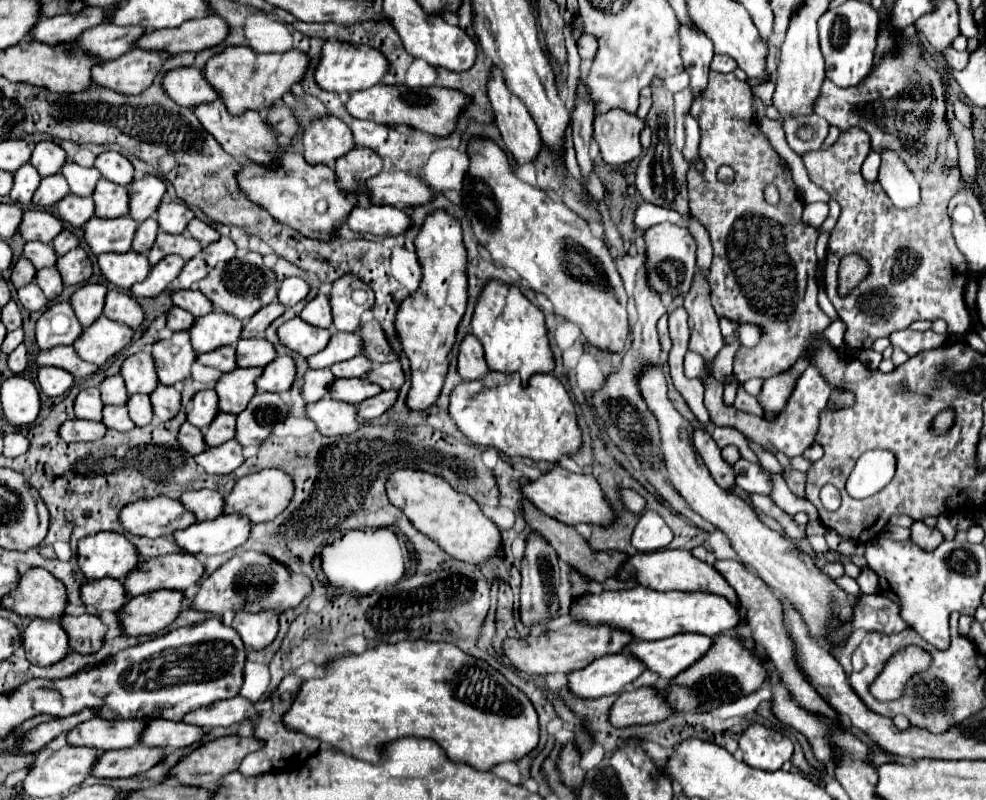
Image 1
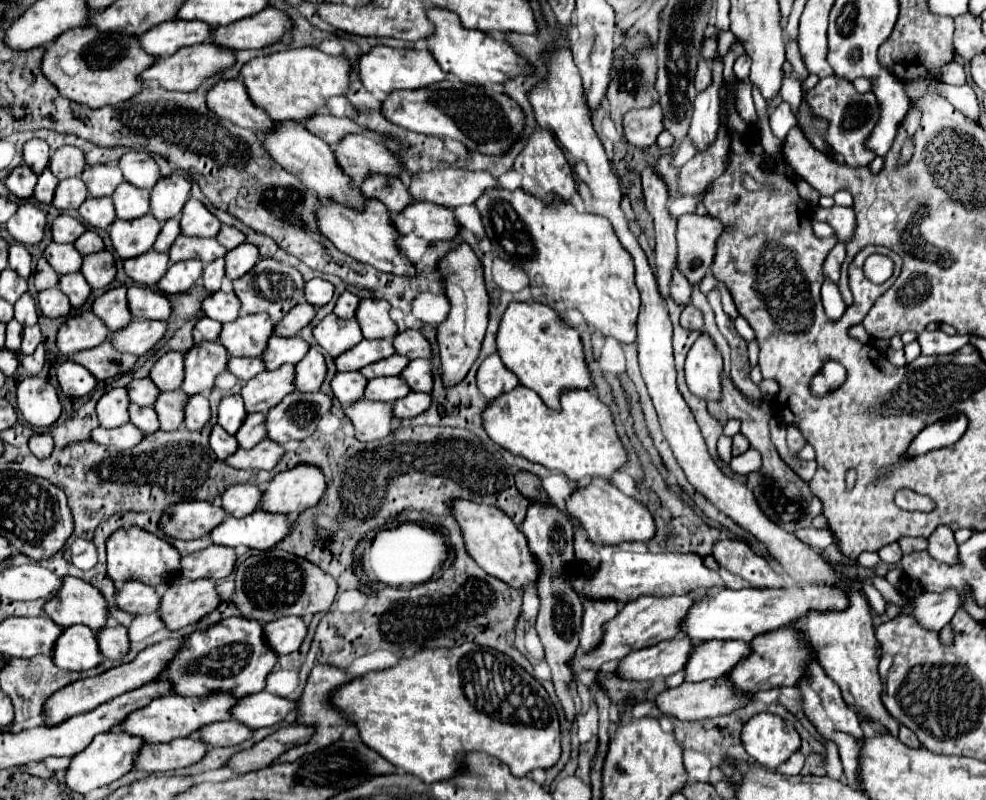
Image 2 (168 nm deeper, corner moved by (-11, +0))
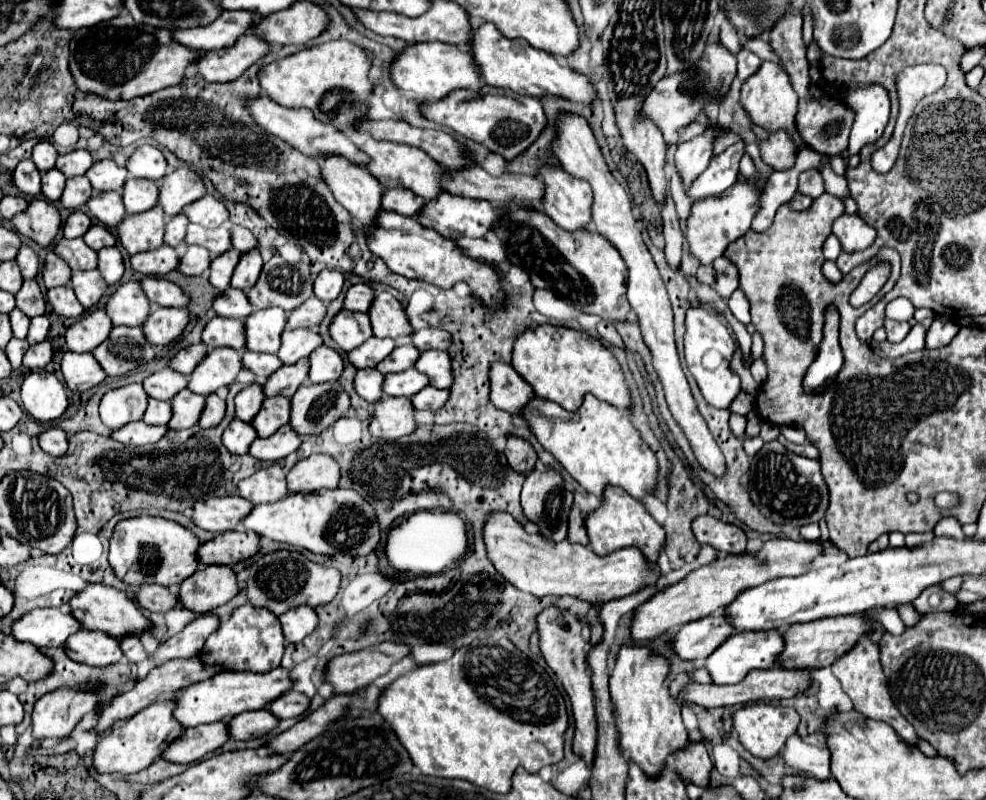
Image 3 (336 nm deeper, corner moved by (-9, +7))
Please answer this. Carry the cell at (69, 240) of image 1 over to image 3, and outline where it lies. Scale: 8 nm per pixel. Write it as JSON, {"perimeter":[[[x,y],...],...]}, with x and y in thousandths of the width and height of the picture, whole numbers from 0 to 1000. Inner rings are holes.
{"perimeter":[[[94,279],[92,284],[90,284],[90,289],[84,294],[84,301],[92,309],[92,311],[96,311],[96,314],[100,314],[100,311],[104,311],[104,309],[111,309],[111,306],[117,306],[117,296],[115,296],[115,291],[111,291],[104,281],[100,281],[100,279]]]}

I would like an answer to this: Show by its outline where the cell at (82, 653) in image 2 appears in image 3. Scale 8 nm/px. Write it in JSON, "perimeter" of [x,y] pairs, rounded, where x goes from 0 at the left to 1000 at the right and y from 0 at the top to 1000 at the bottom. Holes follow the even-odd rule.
{"perimeter":[[[82,786],[70,796],[66,804],[66,816],[70,824],[94,834],[106,834],[123,824],[121,801],[102,789]]]}

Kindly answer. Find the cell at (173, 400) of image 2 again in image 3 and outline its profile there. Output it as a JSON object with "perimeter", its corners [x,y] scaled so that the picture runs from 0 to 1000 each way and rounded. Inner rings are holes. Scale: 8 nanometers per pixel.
{"perimeter":[[[184,486],[184,491],[180,491],[173,499],[175,521],[171,526],[171,536],[196,534],[202,526],[202,516],[204,516],[206,506],[208,506],[208,496],[194,491],[192,486]]]}

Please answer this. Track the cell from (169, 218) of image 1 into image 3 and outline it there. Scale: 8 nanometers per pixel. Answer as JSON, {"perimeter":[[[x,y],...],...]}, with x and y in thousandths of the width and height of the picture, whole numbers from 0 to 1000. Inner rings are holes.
{"perimeter":[[[212,241],[206,244],[204,249],[196,251],[194,256],[190,256],[186,261],[186,266],[190,269],[190,274],[194,279],[200,279],[200,281],[210,284],[210,286],[224,284],[232,274],[232,266],[230,266],[228,256],[224,251],[220,251],[218,246],[214,246]]]}

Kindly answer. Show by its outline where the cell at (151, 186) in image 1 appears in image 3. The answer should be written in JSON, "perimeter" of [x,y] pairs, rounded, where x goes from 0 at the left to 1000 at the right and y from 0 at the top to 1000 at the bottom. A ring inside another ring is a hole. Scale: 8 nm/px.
{"perimeter":[[[186,206],[163,224],[159,256],[167,264],[169,271],[173,271],[184,266],[188,256],[200,251],[206,244],[208,244],[208,234],[204,219],[194,209]]]}

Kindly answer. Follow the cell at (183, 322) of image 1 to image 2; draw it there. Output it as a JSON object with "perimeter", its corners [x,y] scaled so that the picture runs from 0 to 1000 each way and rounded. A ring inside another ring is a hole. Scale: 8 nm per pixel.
{"perimeter":[[[204,398],[196,413],[196,425],[198,430],[204,430],[208,425],[222,425],[222,415],[224,415],[224,408],[222,403],[214,400],[214,398]]]}

